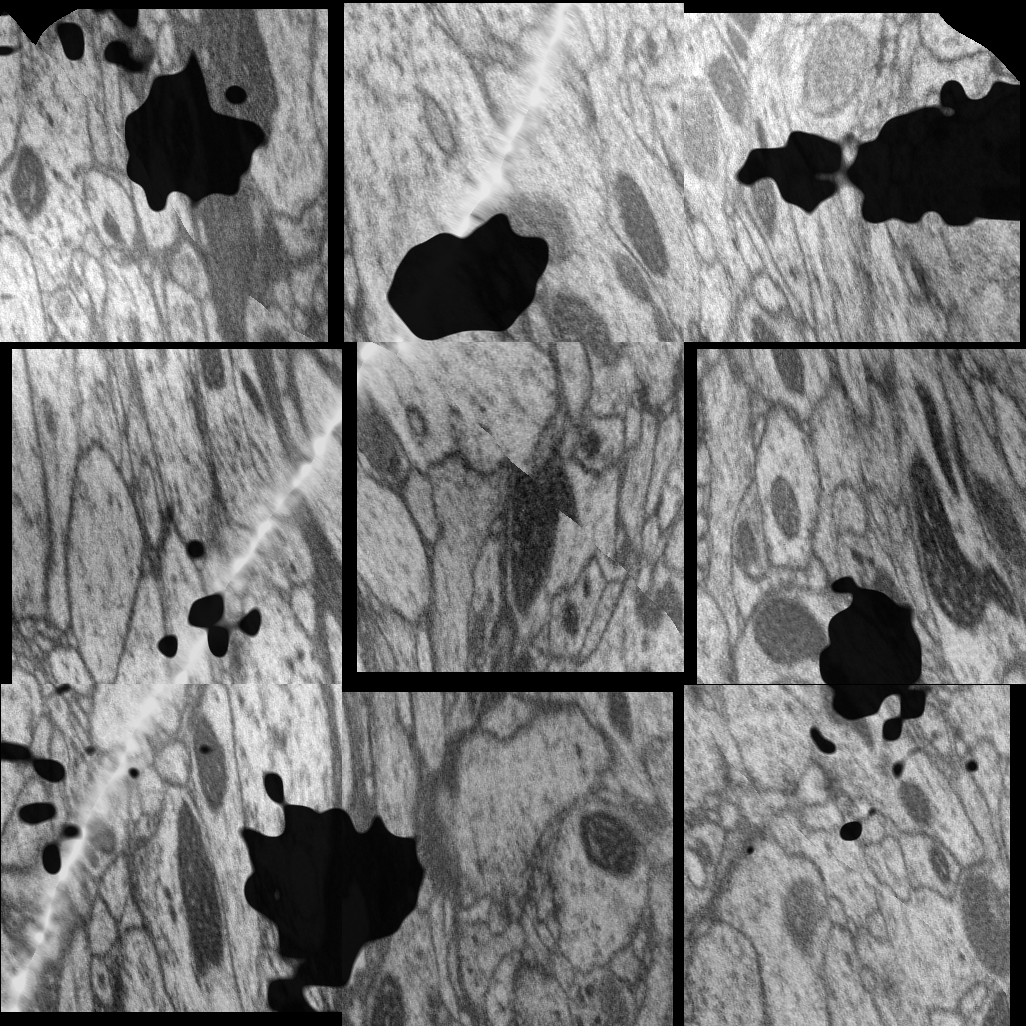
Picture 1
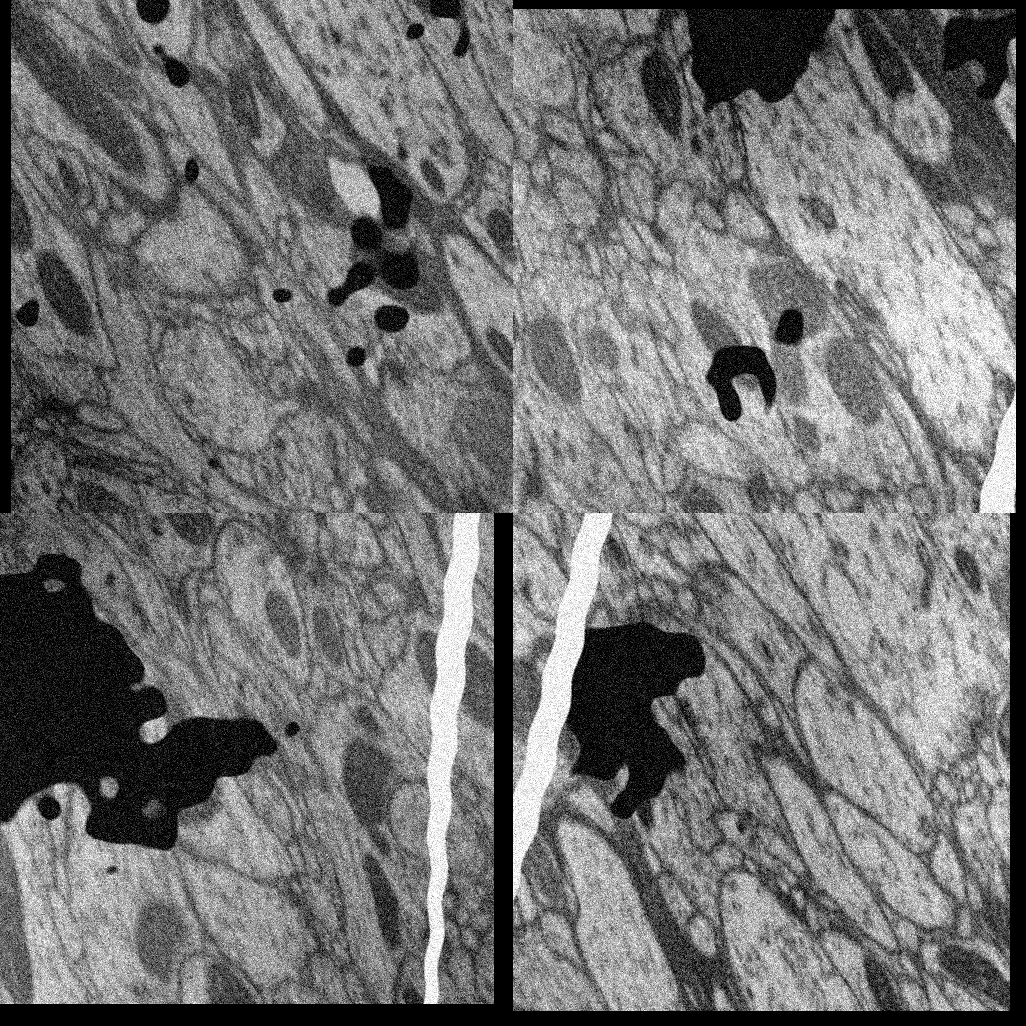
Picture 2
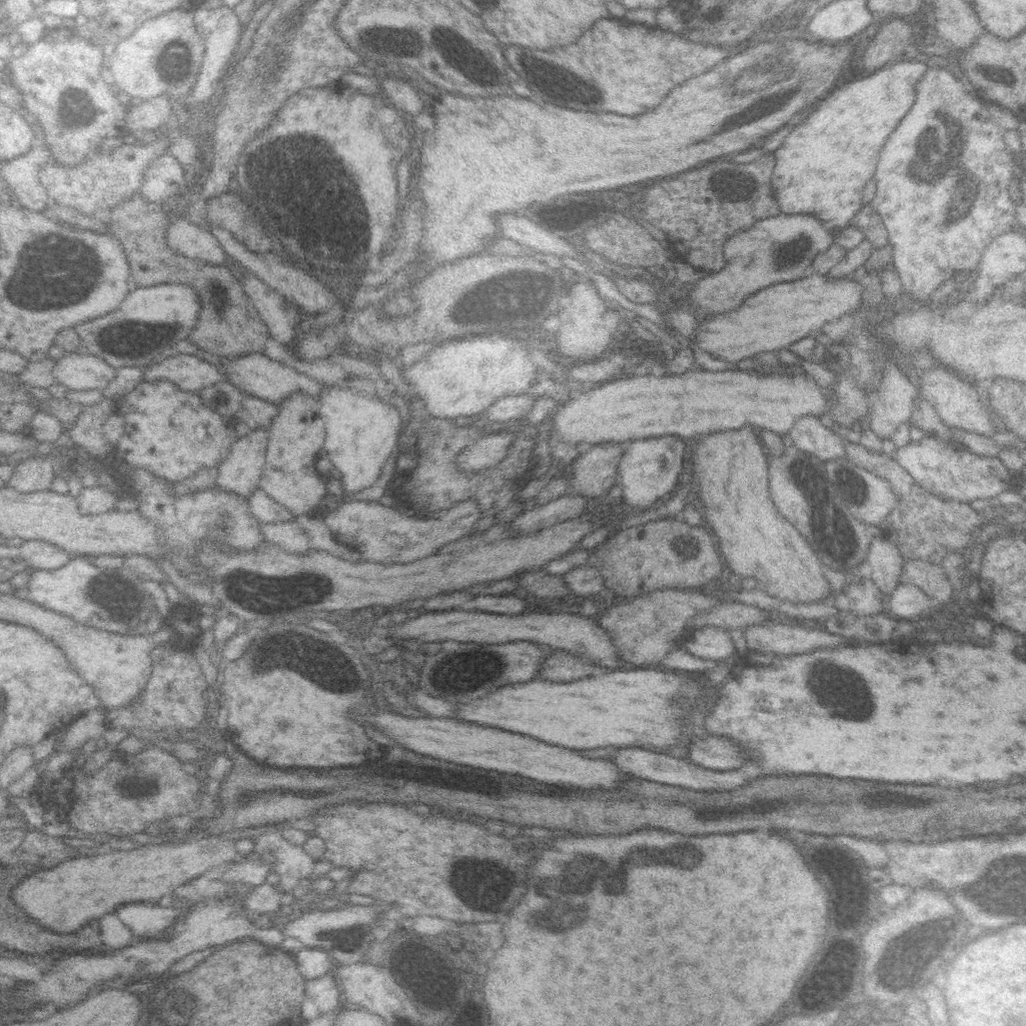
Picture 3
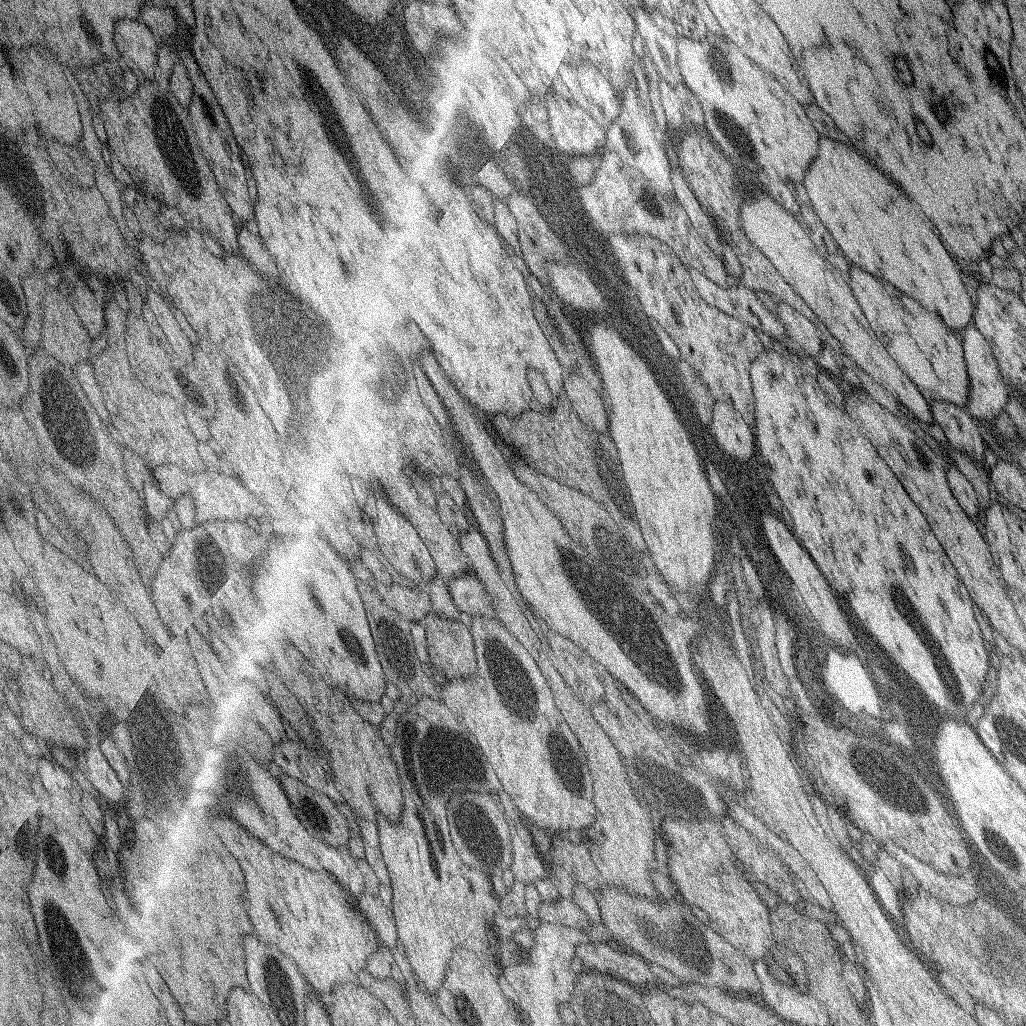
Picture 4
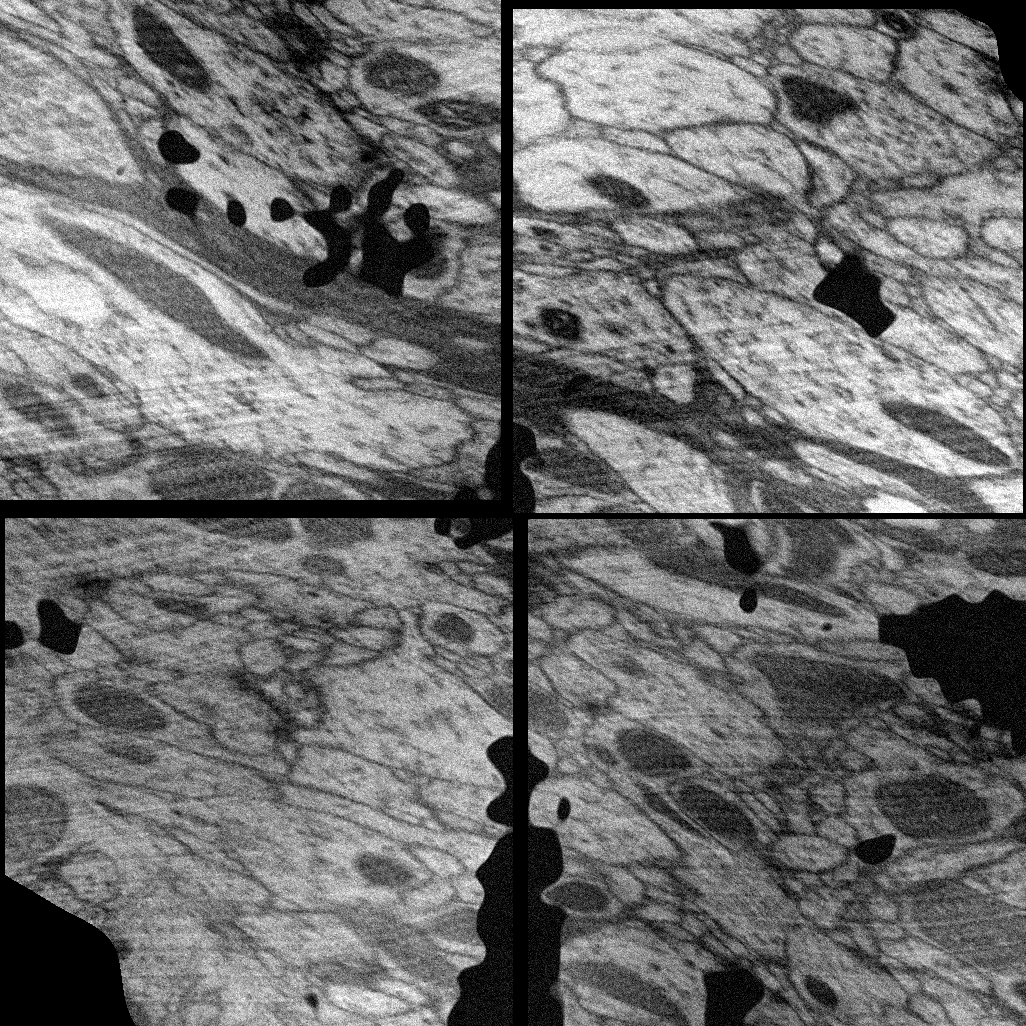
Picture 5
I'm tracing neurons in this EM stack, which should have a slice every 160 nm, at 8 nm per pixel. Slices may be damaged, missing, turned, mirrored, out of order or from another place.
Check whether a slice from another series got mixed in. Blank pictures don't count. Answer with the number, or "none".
3

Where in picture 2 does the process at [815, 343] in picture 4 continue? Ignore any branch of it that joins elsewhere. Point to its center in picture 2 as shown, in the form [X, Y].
[771, 840]

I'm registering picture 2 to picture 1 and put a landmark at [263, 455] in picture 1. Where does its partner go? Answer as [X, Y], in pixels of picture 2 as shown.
[659, 801]

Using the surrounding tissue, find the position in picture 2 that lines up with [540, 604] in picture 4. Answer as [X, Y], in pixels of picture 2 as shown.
[35, 125]

